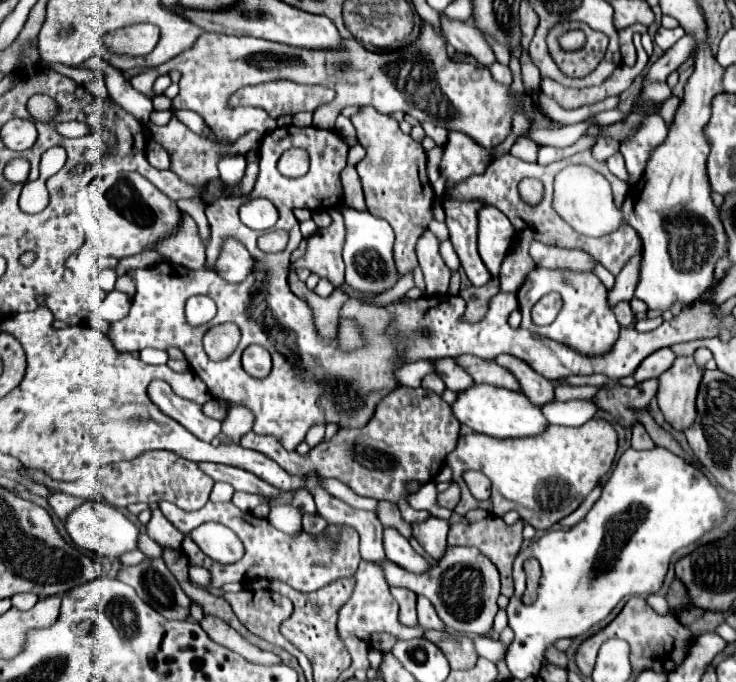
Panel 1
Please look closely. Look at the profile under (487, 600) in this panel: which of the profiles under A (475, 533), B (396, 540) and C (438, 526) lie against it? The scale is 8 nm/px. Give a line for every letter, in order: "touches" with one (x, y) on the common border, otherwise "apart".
A: touches (487, 556)
B: touches (408, 570)
C: touches (444, 554)

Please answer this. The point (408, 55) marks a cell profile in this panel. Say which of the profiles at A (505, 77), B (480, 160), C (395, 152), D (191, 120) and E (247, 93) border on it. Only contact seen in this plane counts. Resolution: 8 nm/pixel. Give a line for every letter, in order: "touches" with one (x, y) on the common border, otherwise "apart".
A: touches (494, 78)
B: touches (471, 138)
C: touches (377, 110)
D: touches (195, 112)
E: touches (280, 79)

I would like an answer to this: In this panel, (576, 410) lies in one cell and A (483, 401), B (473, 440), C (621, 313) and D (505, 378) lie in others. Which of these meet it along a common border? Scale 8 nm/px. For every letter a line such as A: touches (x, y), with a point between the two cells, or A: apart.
A: touches (545, 415)
B: touches (574, 426)
C: apart
D: apart

